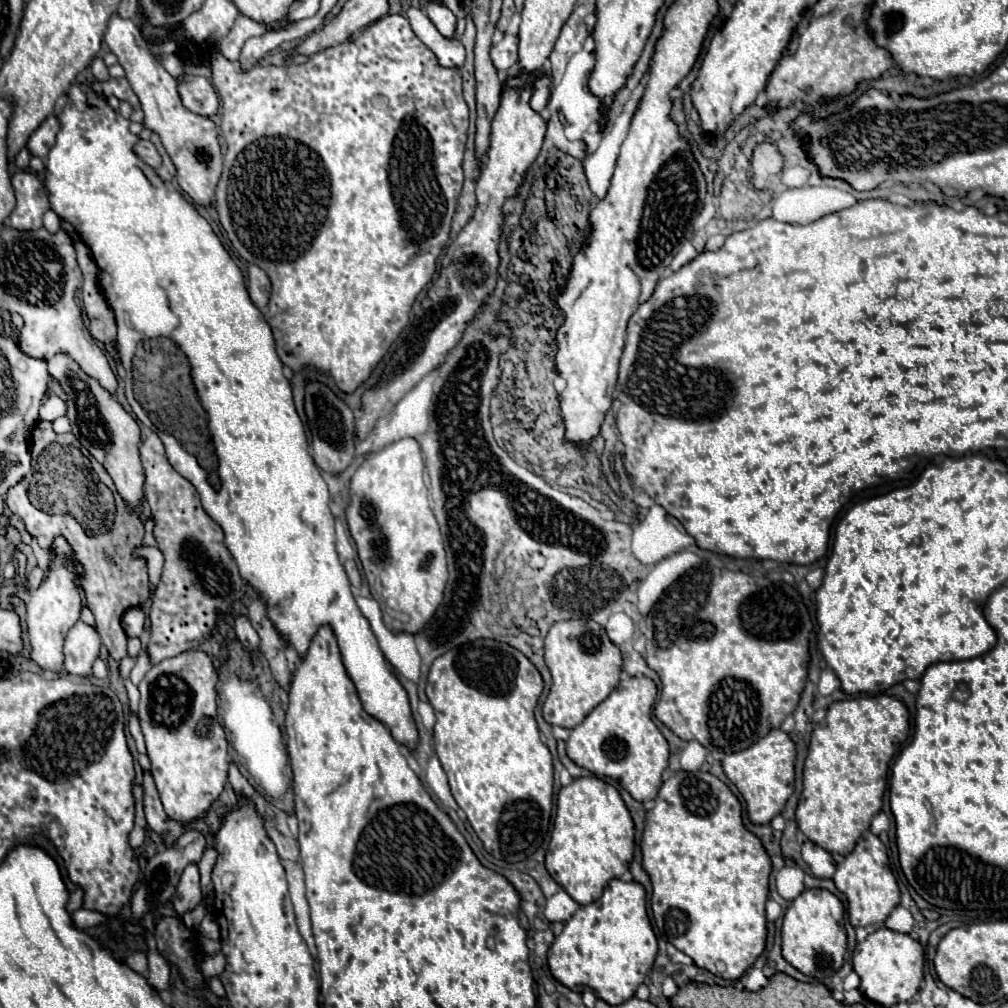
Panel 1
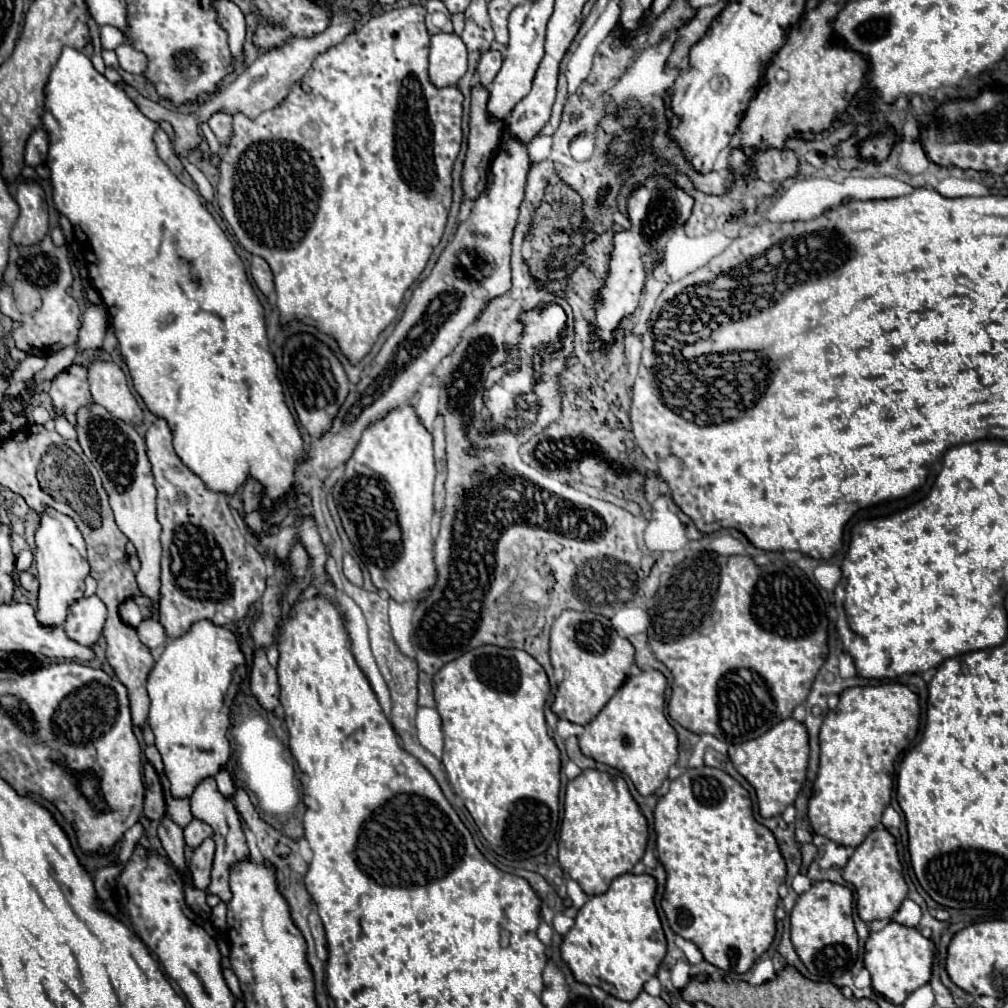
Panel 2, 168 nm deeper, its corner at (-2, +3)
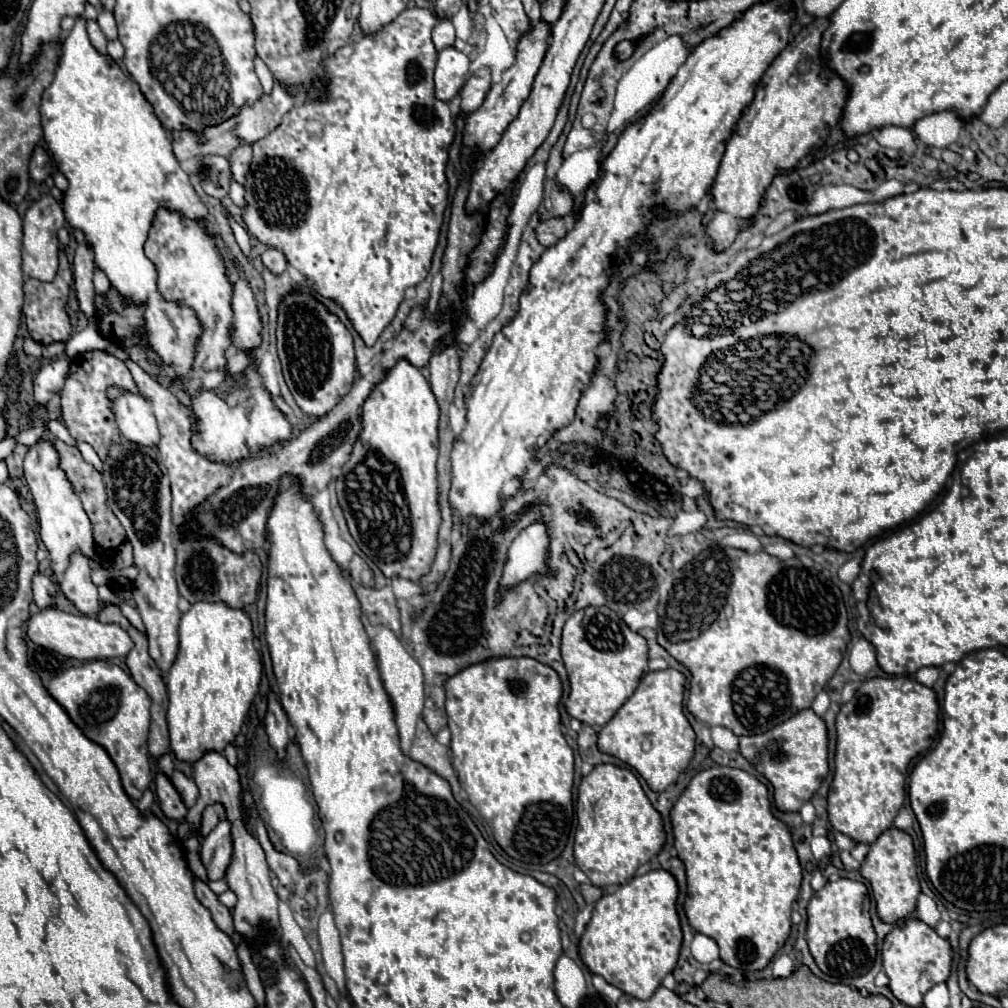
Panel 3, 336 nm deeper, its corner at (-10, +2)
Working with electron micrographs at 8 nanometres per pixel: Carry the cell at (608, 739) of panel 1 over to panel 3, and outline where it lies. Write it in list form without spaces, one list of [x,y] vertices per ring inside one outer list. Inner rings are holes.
[[[678,670],[648,672],[636,692],[598,732],[598,748],[634,768],[654,792],[664,792],[694,756],[694,730],[682,714],[684,674]]]

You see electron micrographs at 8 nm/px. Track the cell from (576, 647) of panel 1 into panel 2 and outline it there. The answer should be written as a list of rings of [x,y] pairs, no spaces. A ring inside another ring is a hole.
[[[564,611],[550,631],[550,659],[554,667],[562,667],[564,671],[552,711],[558,719],[588,725],[626,681],[634,663],[634,647],[616,633],[610,619],[604,615]]]

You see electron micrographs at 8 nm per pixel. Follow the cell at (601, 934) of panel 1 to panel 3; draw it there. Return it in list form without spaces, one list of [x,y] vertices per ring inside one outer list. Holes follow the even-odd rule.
[[[652,870],[634,876],[614,894],[602,896],[592,912],[592,920],[580,938],[580,956],[592,974],[620,986],[626,994],[648,1000],[662,978],[676,966],[682,930],[676,914],[678,886],[670,872]]]

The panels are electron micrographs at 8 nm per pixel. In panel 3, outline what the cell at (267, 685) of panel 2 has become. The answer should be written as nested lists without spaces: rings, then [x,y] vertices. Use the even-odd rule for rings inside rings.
[[[268,692],[268,712],[266,712],[266,734],[270,738],[270,746],[278,750],[278,758],[284,758],[284,748],[288,744],[288,716],[276,700],[274,692]]]

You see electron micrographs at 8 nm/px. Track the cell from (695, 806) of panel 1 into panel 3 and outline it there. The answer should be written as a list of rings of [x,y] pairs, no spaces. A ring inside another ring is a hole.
[[[716,766],[698,772],[670,810],[674,848],[684,862],[688,878],[688,900],[684,912],[688,924],[716,940],[720,958],[740,970],[762,970],[784,946],[790,934],[790,912],[802,882],[802,868],[792,844],[790,830],[772,816],[768,788],[744,770]]]

